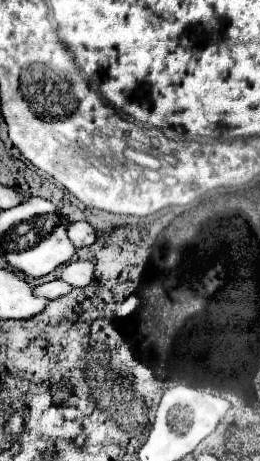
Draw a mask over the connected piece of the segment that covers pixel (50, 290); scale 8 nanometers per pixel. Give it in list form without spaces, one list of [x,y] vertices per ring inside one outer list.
[[[53,280],[53,282],[47,282],[47,284],[41,284],[41,286],[37,286],[35,288],[41,296],[49,296],[49,300],[55,300],[55,298],[59,298],[59,296],[65,296],[65,294],[69,294],[73,288],[71,288],[71,284],[65,284],[65,280]]]

